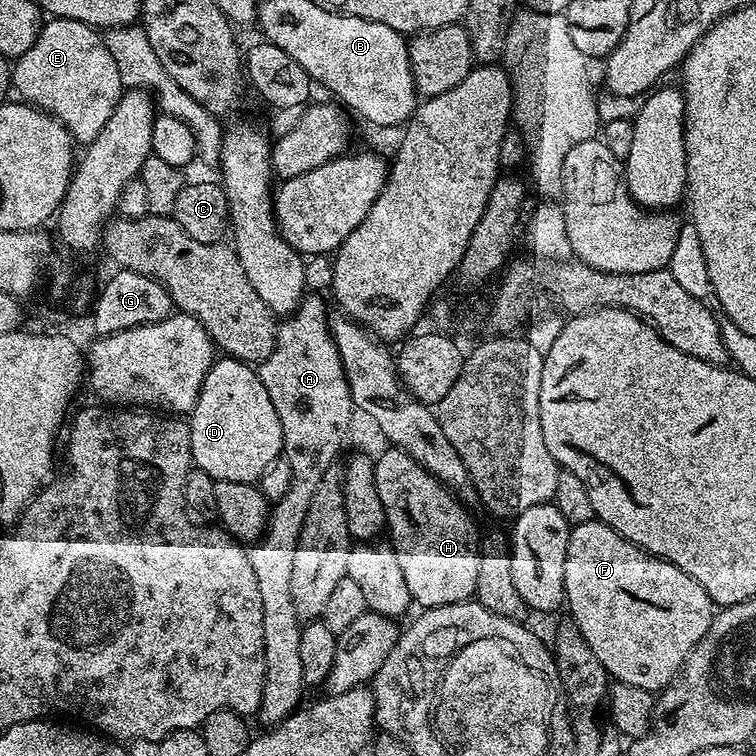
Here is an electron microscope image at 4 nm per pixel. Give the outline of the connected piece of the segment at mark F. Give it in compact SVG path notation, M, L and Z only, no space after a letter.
M595 518L590 522L577 524L572 528L572 533L568 539L568 545L566 546L564 599L566 601L566 612L572 615L569 616L571 623L578 626L582 638L586 638L586 642L590 646L590 650L594 650L594 658L598 658L598 662L602 662L602 666L608 671L609 677L611 677L613 681L622 684L642 686L642 690L653 694L667 689L672 679L678 675L680 667L686 662L686 658L694 650L694 646L698 646L698 642L704 637L706 630L712 625L714 615L712 600L706 594L706 590L702 590L702 586L698 586L698 582L694 582L694 578L690 578L690 574L678 570L678 566L674 566L662 558L649 556L648 553L641 550L639 546L631 544L626 538L619 536L609 524L604 524Z

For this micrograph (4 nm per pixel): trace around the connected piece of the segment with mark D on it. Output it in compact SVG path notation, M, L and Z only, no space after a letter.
M220 358L215 361L205 376L204 385L186 423L192 447L192 463L197 469L212 476L214 481L256 484L262 470L266 470L270 462L281 459L284 450L278 410L274 410L274 402L270 402L270 394L266 394L266 386L262 386L259 371L243 360Z

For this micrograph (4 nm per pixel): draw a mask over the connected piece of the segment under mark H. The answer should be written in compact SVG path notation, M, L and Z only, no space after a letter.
M401 448L385 449L374 460L378 498L382 498L387 531L392 531L390 547L396 552L398 566L402 566L413 601L425 609L473 599L482 548L468 517L469 509Z

